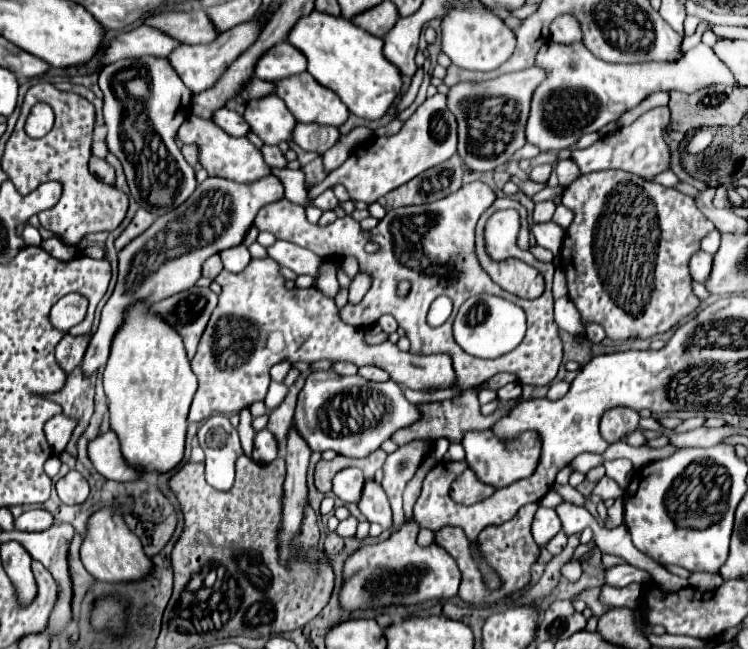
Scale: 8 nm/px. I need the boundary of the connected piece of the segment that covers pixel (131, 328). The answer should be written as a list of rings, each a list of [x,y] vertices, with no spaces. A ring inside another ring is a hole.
[[[137,304],[129,308],[129,314],[125,316],[125,326],[121,326],[117,338],[113,340],[113,350],[103,372],[103,386],[109,398],[109,424],[121,444],[121,454],[125,462],[141,470],[143,474],[165,474],[175,470],[185,454],[187,412],[197,390],[197,378],[191,372],[189,358],[185,358],[185,346],[181,342],[181,336],[177,336],[173,328],[165,326],[165,322],[157,318],[157,314],[151,314],[149,306]]]

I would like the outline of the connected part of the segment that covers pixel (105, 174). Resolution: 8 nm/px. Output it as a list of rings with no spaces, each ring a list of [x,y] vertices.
[[[93,156],[91,162],[89,162],[89,170],[91,170],[91,174],[97,176],[101,182],[105,182],[105,184],[109,184],[109,186],[115,184],[115,170],[113,170],[105,160]]]

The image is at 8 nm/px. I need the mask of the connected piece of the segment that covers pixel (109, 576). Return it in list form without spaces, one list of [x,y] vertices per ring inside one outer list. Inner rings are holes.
[[[101,508],[87,520],[87,534],[81,544],[81,562],[91,576],[103,582],[139,580],[151,572],[153,564],[145,558],[139,538],[127,528],[125,520],[113,508]]]

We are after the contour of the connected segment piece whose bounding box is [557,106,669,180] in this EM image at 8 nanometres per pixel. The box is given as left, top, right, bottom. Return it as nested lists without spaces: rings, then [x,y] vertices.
[[[667,106],[653,108],[653,110],[645,112],[641,118],[637,118],[633,124],[623,126],[623,128],[615,130],[613,134],[599,138],[589,148],[557,152],[557,162],[571,158],[581,168],[581,172],[619,168],[619,170],[633,172],[633,174],[639,174],[641,178],[649,180],[651,176],[669,168],[669,148],[663,138],[667,132],[669,132],[669,108]]]

